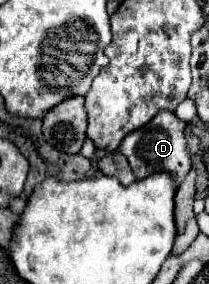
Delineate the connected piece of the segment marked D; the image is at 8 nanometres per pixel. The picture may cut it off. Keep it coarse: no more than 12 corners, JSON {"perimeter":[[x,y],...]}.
{"perimeter":[[159,112],[119,146],[137,180],[191,170],[185,128]]}

